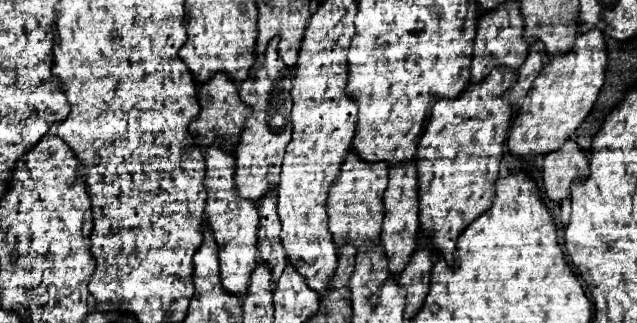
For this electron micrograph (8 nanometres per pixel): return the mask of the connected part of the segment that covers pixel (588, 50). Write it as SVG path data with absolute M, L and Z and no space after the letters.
M588 28L586 32L578 32L574 48L570 52L550 56L520 104L508 136L510 154L534 158L536 154L558 150L566 138L574 136L576 128L588 116L598 98L598 92L604 84L604 70L606 38L600 28Z

